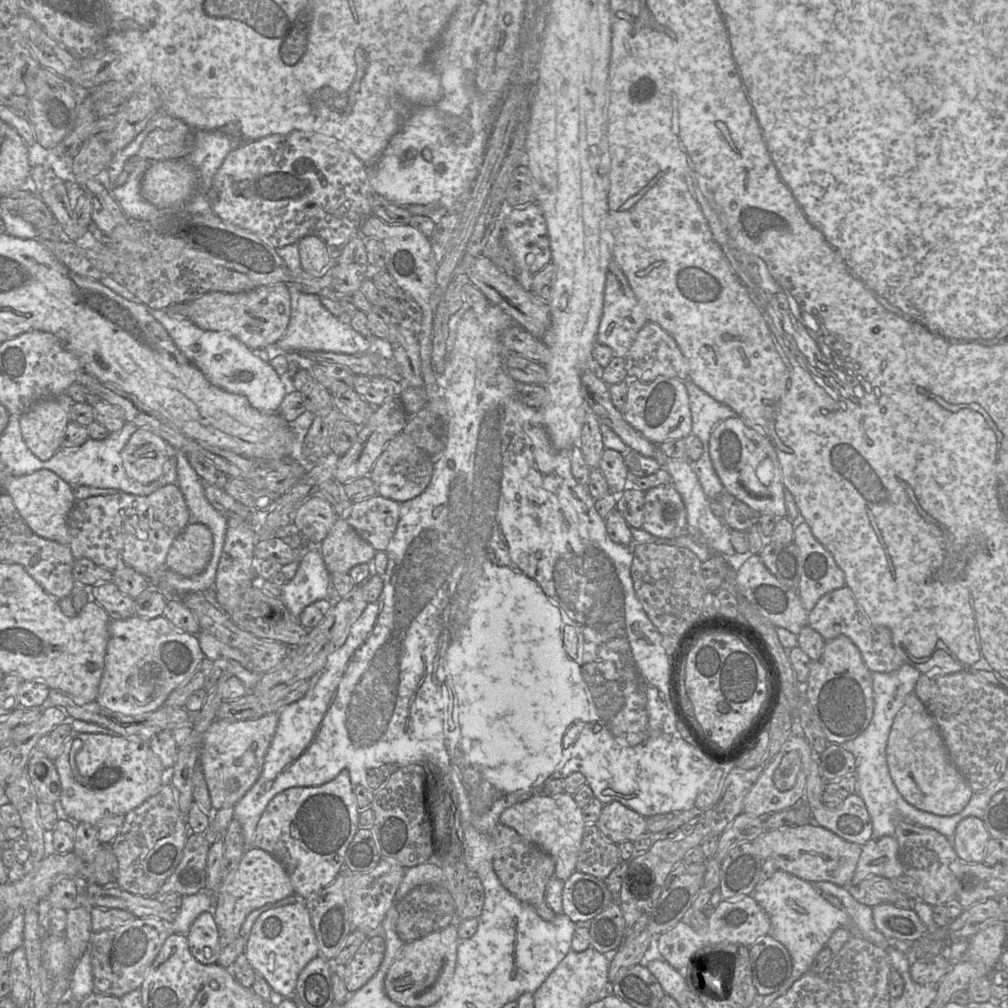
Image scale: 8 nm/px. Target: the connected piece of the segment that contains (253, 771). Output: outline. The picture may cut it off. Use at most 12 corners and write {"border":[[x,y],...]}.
{"border":[[278,712],[215,719],[199,765],[212,808],[258,780]]}

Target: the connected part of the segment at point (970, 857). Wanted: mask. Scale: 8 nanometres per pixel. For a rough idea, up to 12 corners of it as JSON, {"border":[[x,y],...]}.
{"border":[[982,819],[958,823],[951,841],[962,862],[982,863],[989,839]]}

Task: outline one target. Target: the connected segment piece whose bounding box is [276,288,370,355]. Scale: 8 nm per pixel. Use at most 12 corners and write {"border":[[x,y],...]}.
{"border":[[288,288],[284,352],[362,354],[370,340],[317,294]]}

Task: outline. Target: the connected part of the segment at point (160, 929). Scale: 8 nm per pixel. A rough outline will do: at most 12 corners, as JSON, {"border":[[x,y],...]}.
{"border":[[157,918],[92,933],[94,992],[140,989],[171,933]]}

